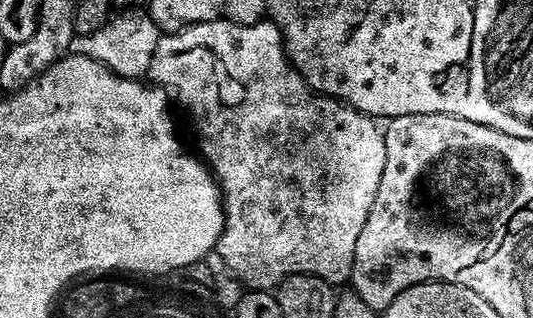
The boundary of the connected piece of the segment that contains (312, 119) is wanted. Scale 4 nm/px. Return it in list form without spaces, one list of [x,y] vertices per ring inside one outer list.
[[[222,18],[192,24],[178,32],[166,32],[155,46],[148,75],[154,76],[152,79],[160,87],[166,90],[174,88],[175,91],[181,92],[186,106],[197,115],[197,120],[201,123],[201,150],[205,154],[203,160],[221,190],[221,205],[225,208],[225,225],[217,239],[215,251],[220,254],[226,268],[238,281],[249,290],[276,289],[288,276],[295,274],[318,276],[334,286],[340,286],[344,280],[346,283],[353,274],[355,242],[359,242],[359,230],[363,230],[363,222],[367,222],[371,202],[375,202],[375,190],[379,190],[379,178],[383,178],[383,162],[387,162],[385,128],[382,121],[378,117],[360,112],[358,108],[353,108],[343,100],[335,100],[332,96],[314,92],[297,71],[289,53],[285,51],[285,39],[282,38],[277,25],[269,18],[251,26],[234,24],[232,20]]]

